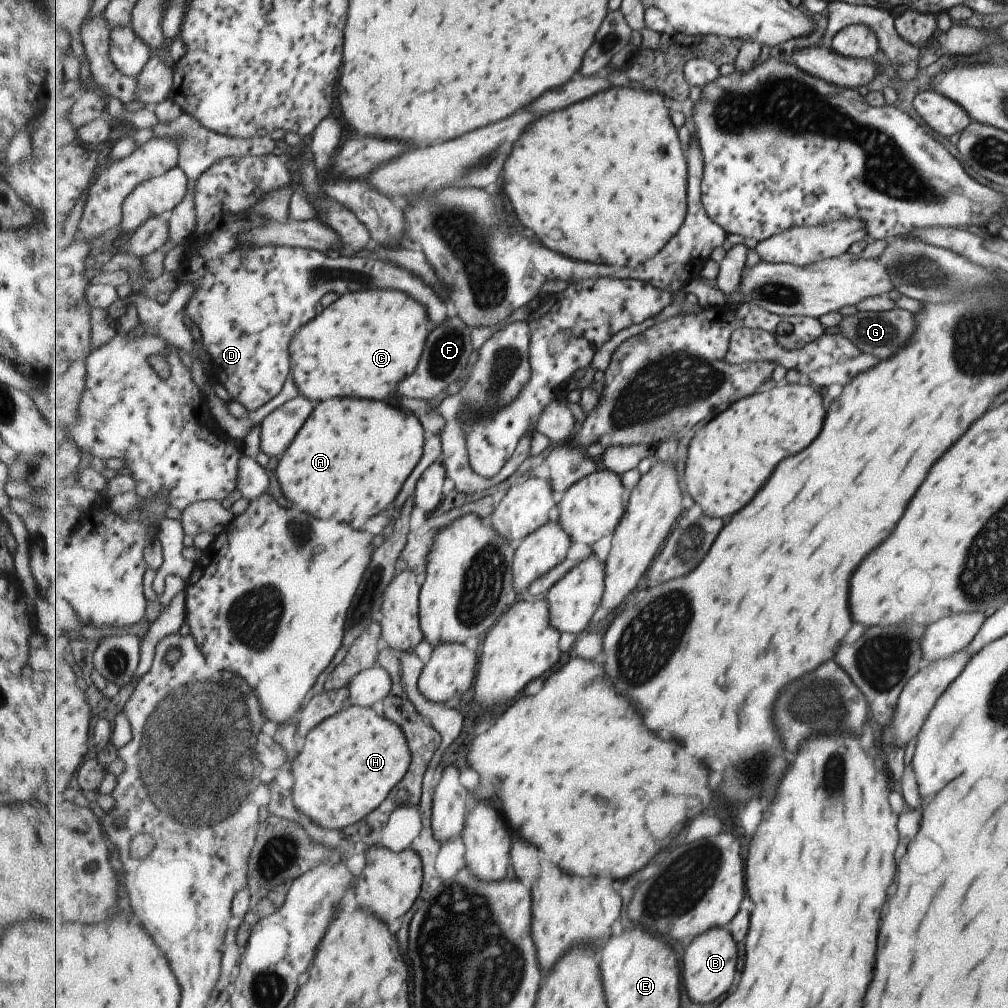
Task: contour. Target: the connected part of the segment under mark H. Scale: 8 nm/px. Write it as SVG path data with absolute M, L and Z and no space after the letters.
M347 705L341 712L321 722L319 726L316 726L316 728L313 729L311 733L308 733L308 736L300 742L299 750L300 755L295 760L292 760L292 772L295 780L292 788L294 805L303 812L306 817L313 819L314 822L318 822L318 825L323 826L324 829L344 829L345 827L350 827L362 821L374 810L377 810L380 804L383 804L383 801L389 796L389 793L404 779L404 776L408 773L409 767L412 764L412 748L410 747L402 726L392 721L386 714L379 716L373 708L359 705Z

